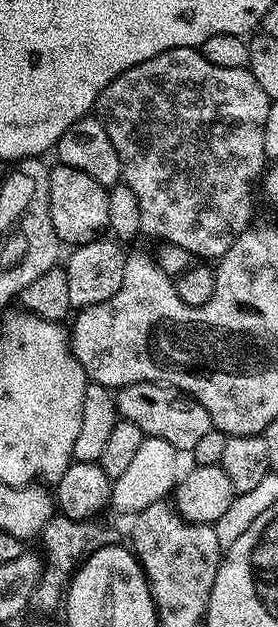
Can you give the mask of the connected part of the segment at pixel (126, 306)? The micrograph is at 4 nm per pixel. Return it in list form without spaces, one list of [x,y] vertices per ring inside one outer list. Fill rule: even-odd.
[[[130,251],[125,258],[123,286],[111,294],[108,302],[82,308],[76,315],[72,317],[71,327],[71,351],[74,358],[79,366],[83,366],[86,377],[92,383],[102,384],[110,390],[120,390],[128,384],[144,384],[153,377],[153,368],[149,368],[149,360],[145,360],[145,324],[149,324],[153,316],[185,316],[185,304],[179,298],[174,281],[166,275],[154,257],[152,260],[145,252]],[[161,296],[169,296],[169,304],[161,304]]]

